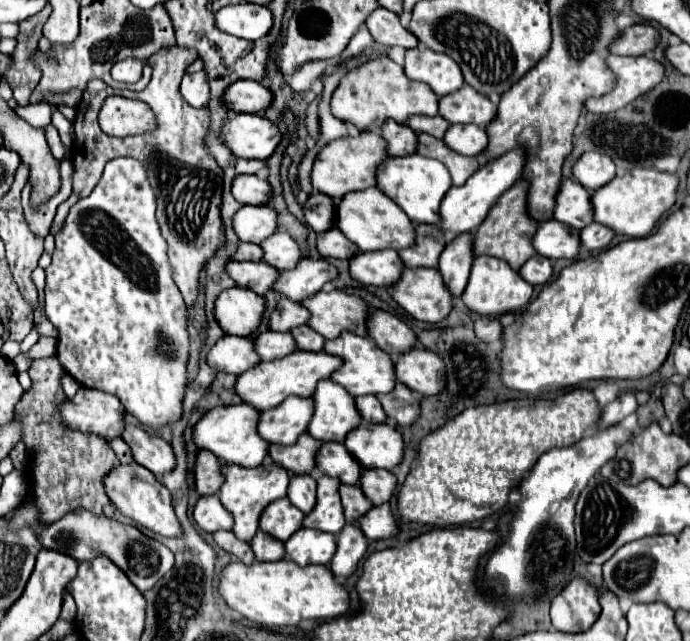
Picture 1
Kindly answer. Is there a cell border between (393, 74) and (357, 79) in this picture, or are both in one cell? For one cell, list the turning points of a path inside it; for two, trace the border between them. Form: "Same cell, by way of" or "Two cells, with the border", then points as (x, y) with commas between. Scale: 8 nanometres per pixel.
Same cell, by way of (375, 80)

